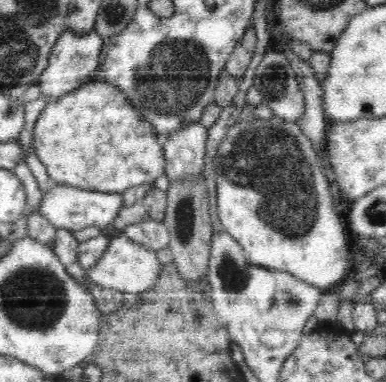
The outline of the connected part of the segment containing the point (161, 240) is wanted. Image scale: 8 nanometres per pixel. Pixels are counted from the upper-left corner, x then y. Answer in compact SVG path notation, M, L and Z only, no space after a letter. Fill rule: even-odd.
M139 221L123 227L123 233L135 243L144 245L149 251L161 251L169 243L169 230L162 221Z

